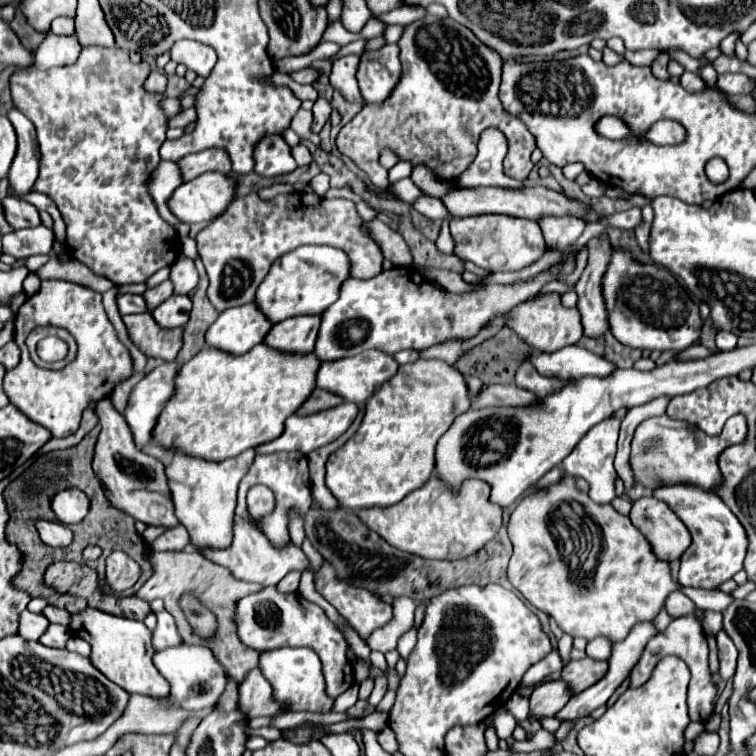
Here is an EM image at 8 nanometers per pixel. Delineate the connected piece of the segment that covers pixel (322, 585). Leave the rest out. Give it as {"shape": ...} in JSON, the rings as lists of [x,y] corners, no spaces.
{"shape":[[[324,563],[324,567],[316,573],[316,579],[314,579],[314,581],[316,581],[316,591],[318,591],[328,603],[332,603],[332,605],[336,607],[336,611],[354,627],[354,631],[356,631],[364,641],[368,641],[368,637],[370,637],[370,633],[372,633],[374,629],[386,625],[386,623],[392,619],[392,607],[390,607],[390,605],[382,603],[374,593],[370,593],[370,591],[366,591],[366,589],[362,589],[362,587],[354,587],[354,585],[348,585],[348,583],[338,581],[336,575],[334,575],[334,569],[332,569],[328,563]]]}

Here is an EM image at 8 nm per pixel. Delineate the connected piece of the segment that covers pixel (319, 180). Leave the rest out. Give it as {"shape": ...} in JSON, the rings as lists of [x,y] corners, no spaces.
{"shape":[[[318,173],[312,181],[310,181],[310,185],[312,185],[312,189],[318,193],[318,195],[324,195],[326,191],[328,191],[328,181],[330,181],[330,177],[326,175],[326,173]]]}

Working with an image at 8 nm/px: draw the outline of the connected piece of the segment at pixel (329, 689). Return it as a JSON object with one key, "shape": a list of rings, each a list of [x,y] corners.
{"shape":[[[262,587],[262,591],[256,591],[254,595],[246,595],[242,599],[238,599],[236,603],[236,611],[234,611],[234,621],[236,621],[236,631],[240,641],[246,647],[252,647],[256,651],[270,651],[270,649],[280,649],[284,645],[288,647],[310,647],[312,651],[318,653],[320,661],[322,661],[322,673],[324,673],[324,681],[326,681],[326,693],[334,699],[340,693],[344,693],[352,683],[354,683],[354,671],[350,661],[346,659],[346,639],[340,633],[340,629],[326,617],[324,609],[308,599],[304,599],[298,591],[294,593],[280,593],[276,587]]]}

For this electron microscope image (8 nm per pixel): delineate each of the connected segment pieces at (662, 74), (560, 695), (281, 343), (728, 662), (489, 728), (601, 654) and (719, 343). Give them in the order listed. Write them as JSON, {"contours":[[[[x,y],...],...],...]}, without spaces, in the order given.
{"contours":[[[[662,53],[662,55],[658,55],[658,57],[654,59],[652,71],[654,71],[654,75],[656,75],[658,79],[668,79],[668,73],[666,73],[668,61],[670,61],[670,55],[668,55],[668,53]]],[[[550,681],[530,695],[530,717],[528,721],[540,721],[544,717],[554,717],[568,701],[572,693],[562,681]]],[[[302,315],[302,317],[290,317],[282,323],[274,325],[270,333],[266,335],[268,347],[282,351],[282,353],[312,353],[314,341],[320,327],[320,315]]],[[[718,631],[716,635],[716,641],[718,641],[718,655],[720,655],[720,677],[722,679],[730,679],[736,671],[736,657],[738,657],[738,651],[734,649],[734,643],[732,639],[726,635],[726,631]]],[[[488,718],[485,719],[483,722],[485,724],[484,738],[485,738],[488,750],[490,751],[497,750],[499,738],[496,736],[496,731],[494,727],[491,725],[491,723],[489,722]]],[[[596,637],[596,639],[588,641],[586,655],[592,659],[598,659],[598,661],[606,661],[610,657],[610,647],[612,647],[612,643],[606,637]]],[[[718,331],[718,335],[716,335],[716,347],[718,347],[718,351],[730,351],[730,349],[734,349],[736,341],[738,341],[738,337],[734,333],[730,333],[730,331]]]]}

